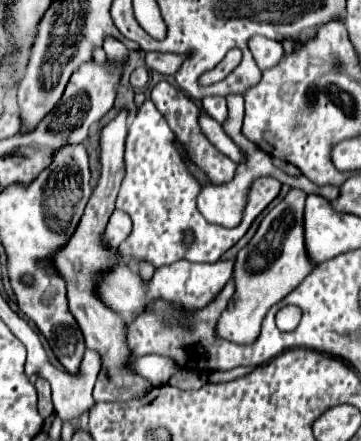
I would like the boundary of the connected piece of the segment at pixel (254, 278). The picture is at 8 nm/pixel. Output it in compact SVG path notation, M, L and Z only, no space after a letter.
M291 188L281 204L277 204L259 224L251 242L239 250L233 268L235 292L227 310L217 320L217 336L233 344L253 344L261 332L261 322L269 308L295 290L301 280L315 268L305 252L303 242L303 206L307 192Z

